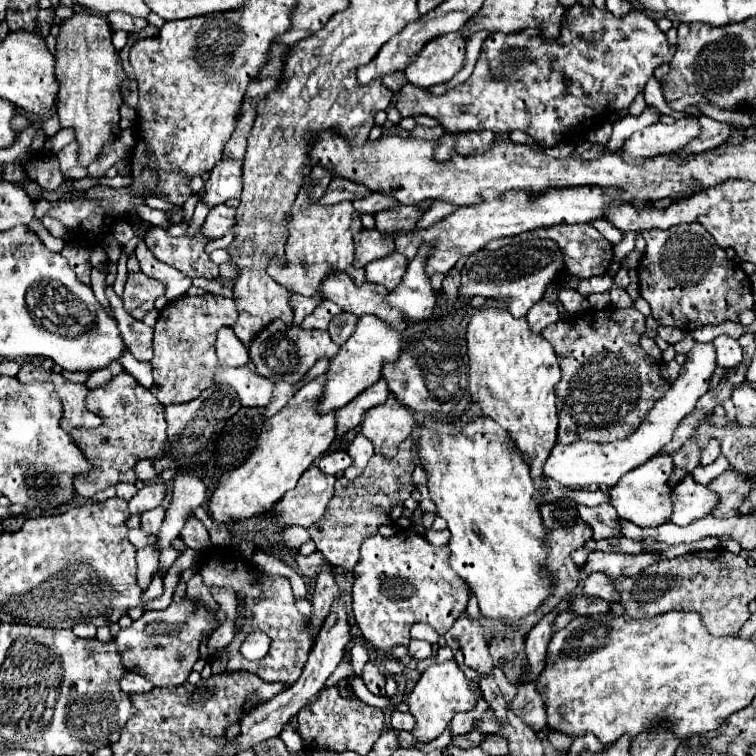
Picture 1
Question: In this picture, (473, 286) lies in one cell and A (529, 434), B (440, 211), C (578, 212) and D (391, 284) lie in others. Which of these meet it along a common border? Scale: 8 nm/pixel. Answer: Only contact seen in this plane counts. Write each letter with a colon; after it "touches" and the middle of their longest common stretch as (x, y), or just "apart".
A: touches (512, 314)
B: apart
C: touches (476, 251)
D: apart

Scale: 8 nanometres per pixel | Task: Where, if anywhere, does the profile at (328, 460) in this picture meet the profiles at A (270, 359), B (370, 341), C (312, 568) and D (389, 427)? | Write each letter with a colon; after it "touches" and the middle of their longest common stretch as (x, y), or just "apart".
A: apart
B: apart
C: apart
D: apart

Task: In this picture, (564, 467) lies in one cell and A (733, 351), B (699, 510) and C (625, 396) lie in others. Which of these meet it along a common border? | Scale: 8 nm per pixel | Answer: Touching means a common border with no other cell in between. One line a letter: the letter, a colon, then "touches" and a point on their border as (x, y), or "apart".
A: touches (715, 354)
B: apart
C: touches (619, 438)

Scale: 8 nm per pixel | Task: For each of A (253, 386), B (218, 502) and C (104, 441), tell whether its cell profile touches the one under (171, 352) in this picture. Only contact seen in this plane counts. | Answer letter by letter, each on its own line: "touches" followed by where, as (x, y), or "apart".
A: touches (213, 373)
B: apart
C: touches (157, 398)

